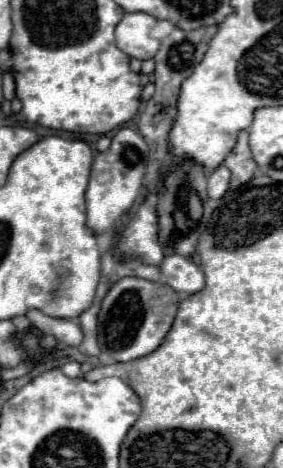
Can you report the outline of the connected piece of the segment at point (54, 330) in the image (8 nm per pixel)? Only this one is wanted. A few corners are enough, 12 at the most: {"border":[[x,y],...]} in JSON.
{"border":[[40,310],[26,318],[64,346],[78,346],[82,330],[74,322],[52,318]]}

